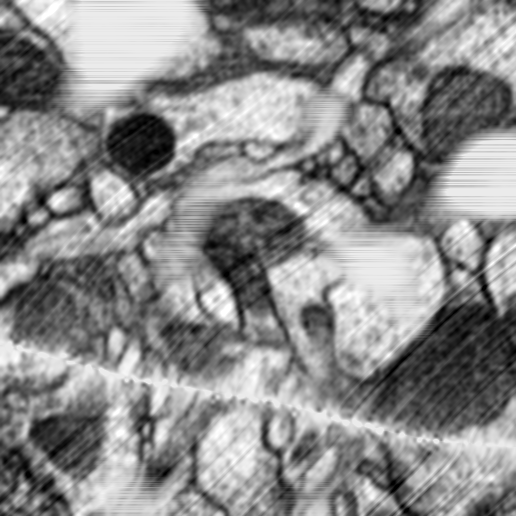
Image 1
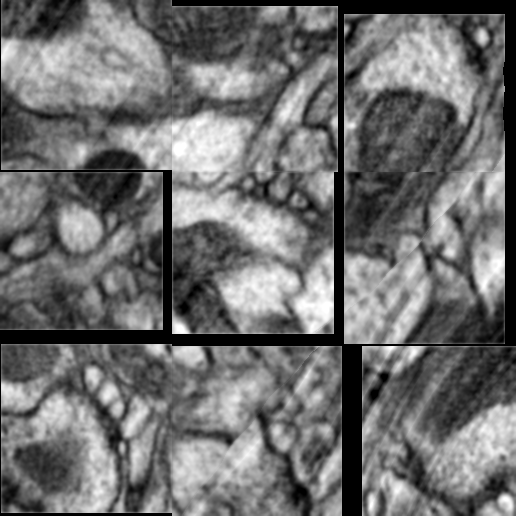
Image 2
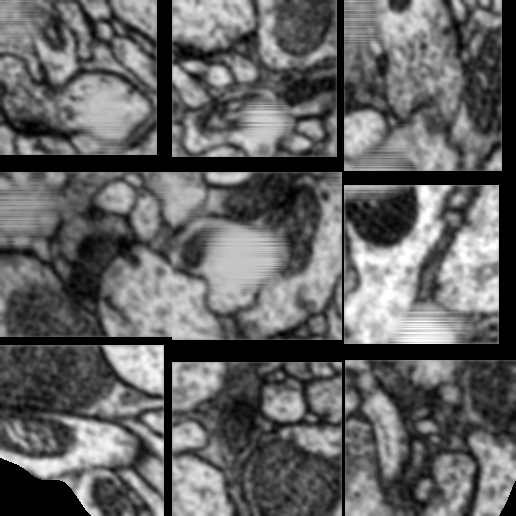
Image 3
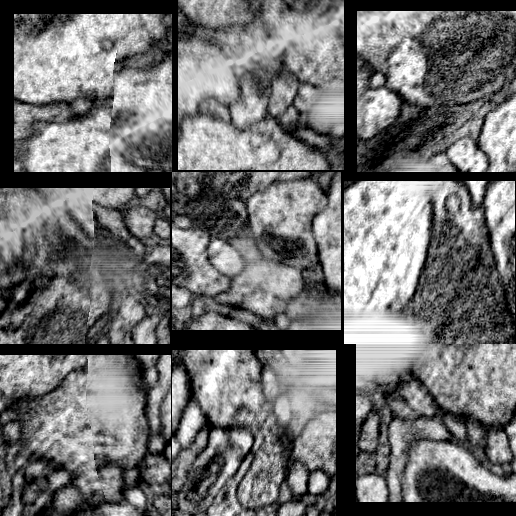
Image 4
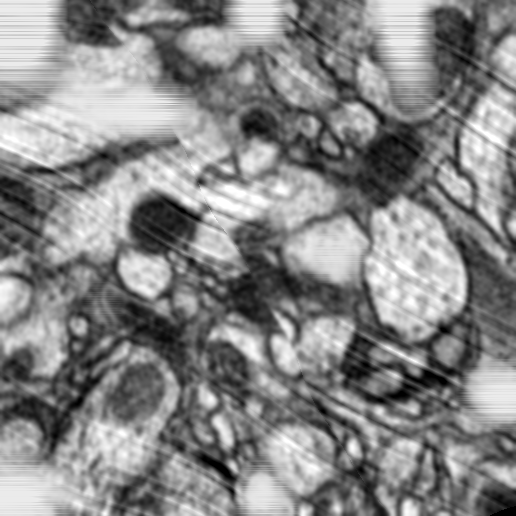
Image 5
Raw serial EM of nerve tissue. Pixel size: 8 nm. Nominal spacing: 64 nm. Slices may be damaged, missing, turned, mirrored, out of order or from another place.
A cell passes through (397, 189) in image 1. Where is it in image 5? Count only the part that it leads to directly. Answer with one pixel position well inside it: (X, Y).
(354, 122)

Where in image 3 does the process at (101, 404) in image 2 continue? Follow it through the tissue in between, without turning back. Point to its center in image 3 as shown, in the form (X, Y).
(215, 75)

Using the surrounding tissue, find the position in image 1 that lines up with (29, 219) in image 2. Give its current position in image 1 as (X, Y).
(60, 176)

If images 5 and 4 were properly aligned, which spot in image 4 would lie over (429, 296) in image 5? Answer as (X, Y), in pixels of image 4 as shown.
(381, 278)

